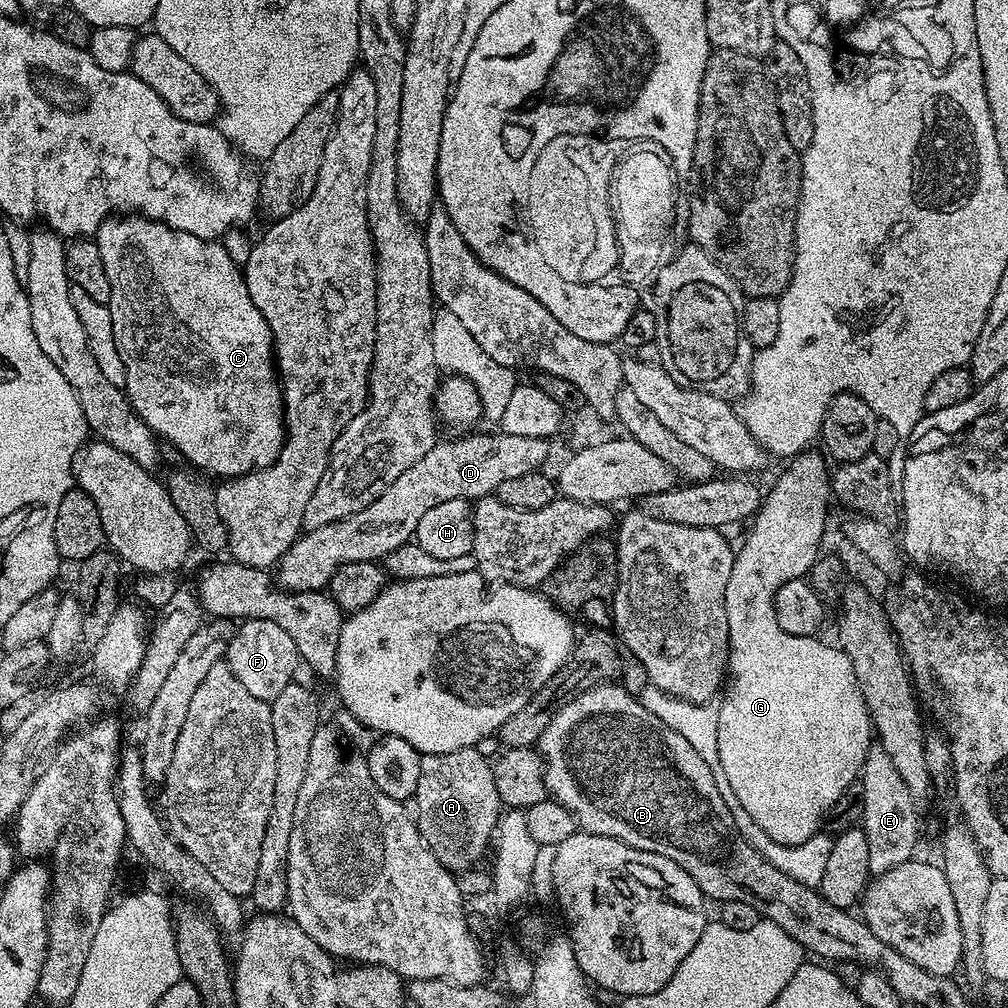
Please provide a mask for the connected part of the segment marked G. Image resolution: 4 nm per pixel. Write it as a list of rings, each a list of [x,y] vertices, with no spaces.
[[[805,450],[798,456],[787,461],[788,469],[776,480],[772,489],[767,489],[760,508],[751,521],[748,533],[744,536],[740,548],[735,549],[730,570],[730,582],[726,582],[726,626],[728,627],[728,670],[726,673],[726,687],[722,692],[722,699],[718,704],[718,762],[722,762],[722,774],[726,774],[726,782],[730,782],[730,790],[738,797],[738,802],[774,838],[774,842],[782,844],[801,844],[806,842],[817,832],[821,831],[824,815],[842,798],[851,784],[857,783],[861,768],[866,762],[866,754],[874,746],[874,729],[872,720],[868,717],[868,707],[862,698],[862,690],[858,686],[858,678],[854,678],[854,666],[844,649],[835,643],[823,644],[816,636],[799,636],[786,634],[782,626],[778,626],[778,618],[774,614],[774,598],[778,590],[786,582],[807,577],[811,573],[812,565],[818,559],[821,551],[820,539],[824,536],[824,527],[828,524],[828,500],[833,499],[830,483],[830,468],[824,465],[825,457],[819,451]]]

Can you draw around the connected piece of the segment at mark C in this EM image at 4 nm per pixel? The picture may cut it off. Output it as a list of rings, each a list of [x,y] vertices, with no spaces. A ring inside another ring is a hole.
[[[124,214],[119,218],[103,220],[94,239],[102,254],[102,266],[106,266],[106,278],[110,282],[110,302],[107,305],[114,322],[114,342],[118,342],[118,354],[122,354],[126,370],[123,389],[132,409],[148,423],[148,427],[161,441],[169,440],[189,460],[185,461],[201,473],[213,472],[219,478],[231,478],[245,476],[248,472],[256,472],[259,468],[273,464],[282,450],[286,435],[284,398],[280,395],[280,381],[274,363],[272,331],[246,290],[241,265],[235,264],[230,254],[226,254],[223,243],[203,240],[176,228],[167,228],[159,220],[149,220],[147,216],[139,214]]]

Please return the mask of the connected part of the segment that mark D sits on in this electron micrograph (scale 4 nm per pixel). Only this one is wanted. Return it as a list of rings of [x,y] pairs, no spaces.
[[[496,430],[494,434],[474,433],[463,435],[466,437],[460,440],[437,441],[437,444],[424,454],[418,462],[414,462],[409,470],[400,474],[370,506],[364,507],[358,513],[352,514],[346,519],[339,519],[338,522],[309,529],[298,536],[276,566],[276,571],[280,574],[280,580],[278,576],[279,585],[290,592],[321,591],[331,583],[333,573],[342,565],[356,561],[371,560],[376,562],[388,556],[398,546],[409,543],[416,533],[418,522],[422,520],[423,515],[431,507],[460,497],[472,502],[484,496],[489,496],[495,493],[500,484],[507,479],[539,471],[544,466],[542,464],[548,456],[549,441],[546,438],[528,438],[526,435],[518,435],[503,430]]]

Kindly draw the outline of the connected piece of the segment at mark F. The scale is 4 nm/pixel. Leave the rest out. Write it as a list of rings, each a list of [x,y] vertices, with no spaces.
[[[245,620],[233,631],[226,662],[234,678],[238,678],[238,682],[242,682],[254,698],[271,702],[282,694],[282,690],[286,690],[288,684],[293,683],[295,676],[292,675],[301,658],[294,646],[294,638],[290,638],[282,626],[269,620]]]

